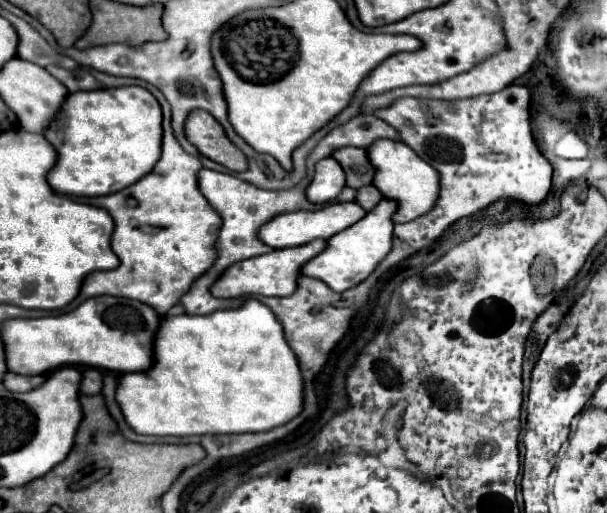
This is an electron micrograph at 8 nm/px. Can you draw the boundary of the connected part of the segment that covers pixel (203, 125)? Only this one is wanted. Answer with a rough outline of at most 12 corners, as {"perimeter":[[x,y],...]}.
{"perimeter":[[190,111],[186,139],[208,159],[244,171],[244,153],[208,111]]}

